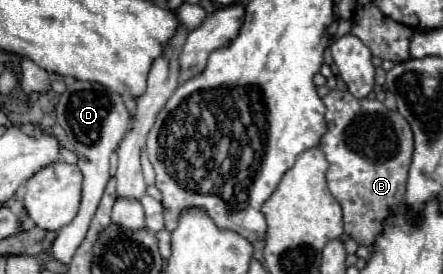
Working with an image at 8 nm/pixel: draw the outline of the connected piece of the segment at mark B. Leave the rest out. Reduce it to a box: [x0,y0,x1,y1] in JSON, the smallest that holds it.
[320,90,414,246]

